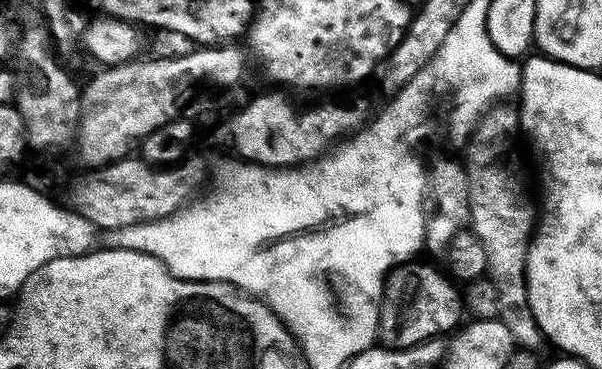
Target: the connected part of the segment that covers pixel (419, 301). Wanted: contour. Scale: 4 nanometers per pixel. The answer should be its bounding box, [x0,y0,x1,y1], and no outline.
[378,261,465,348]

